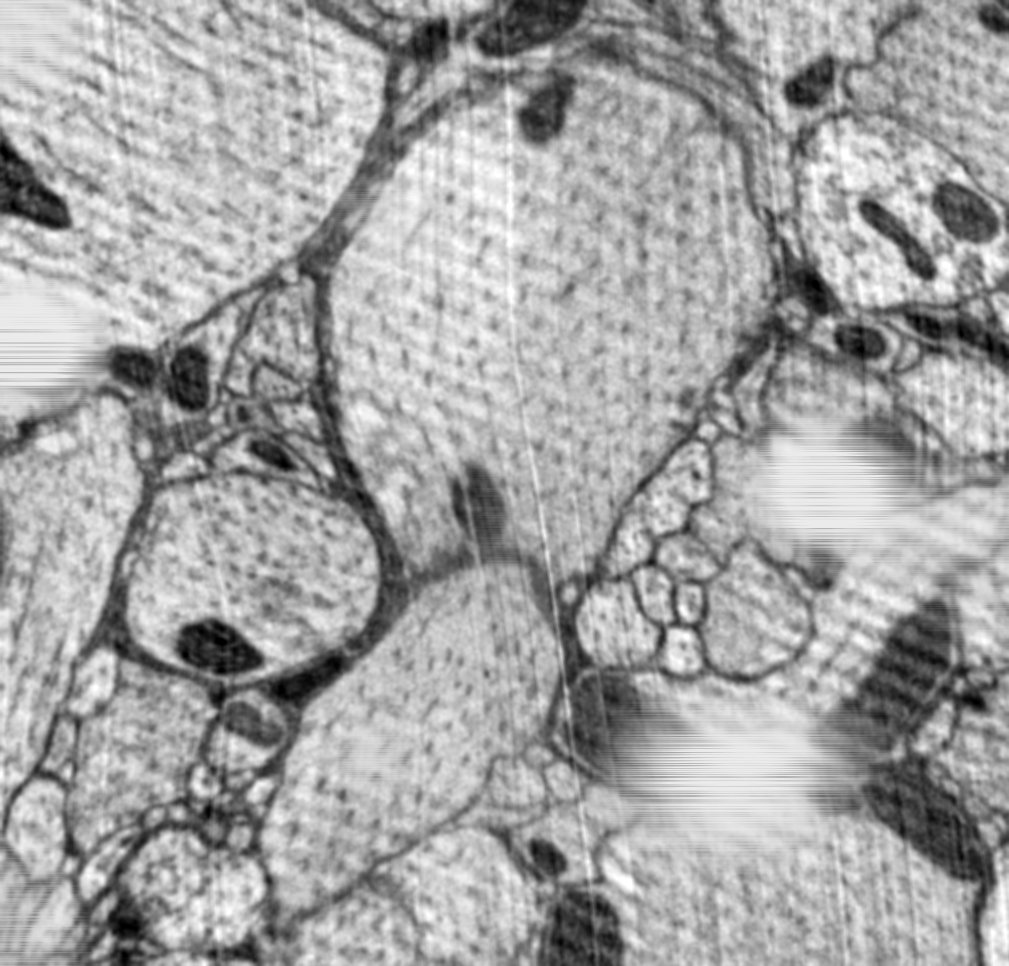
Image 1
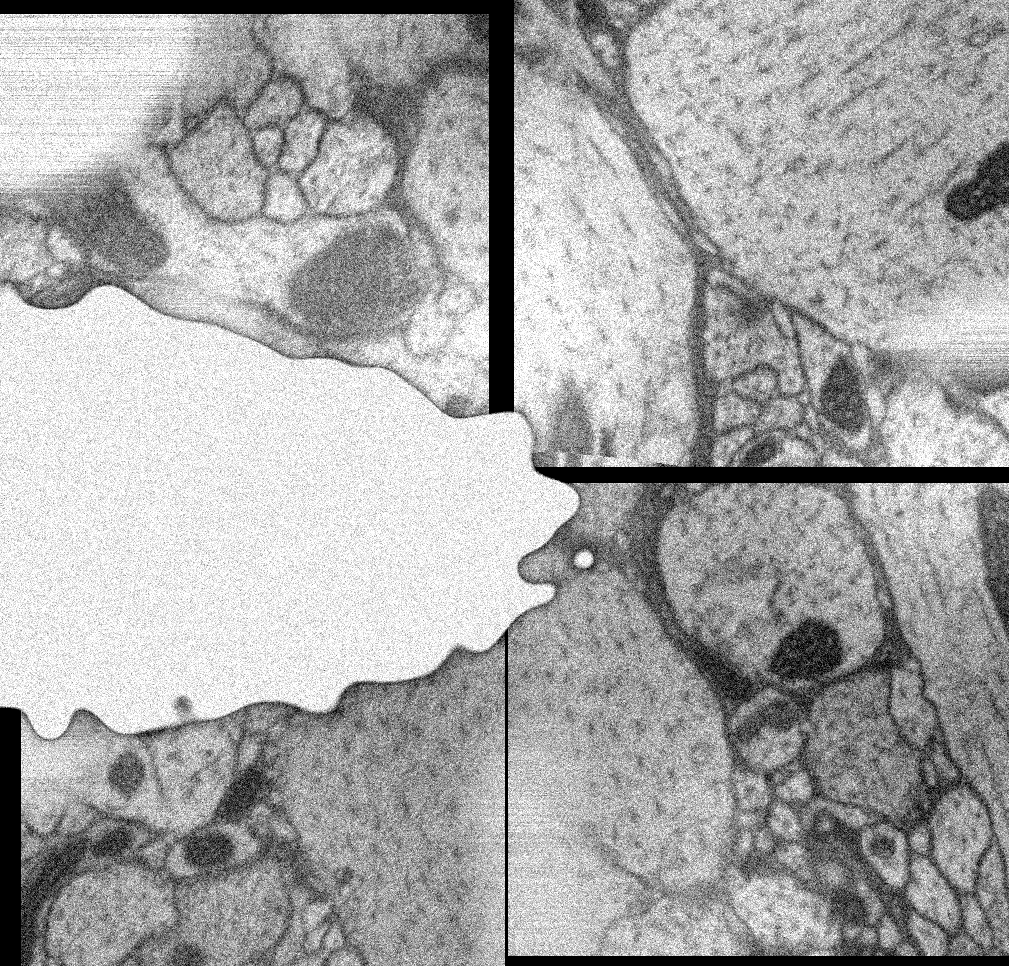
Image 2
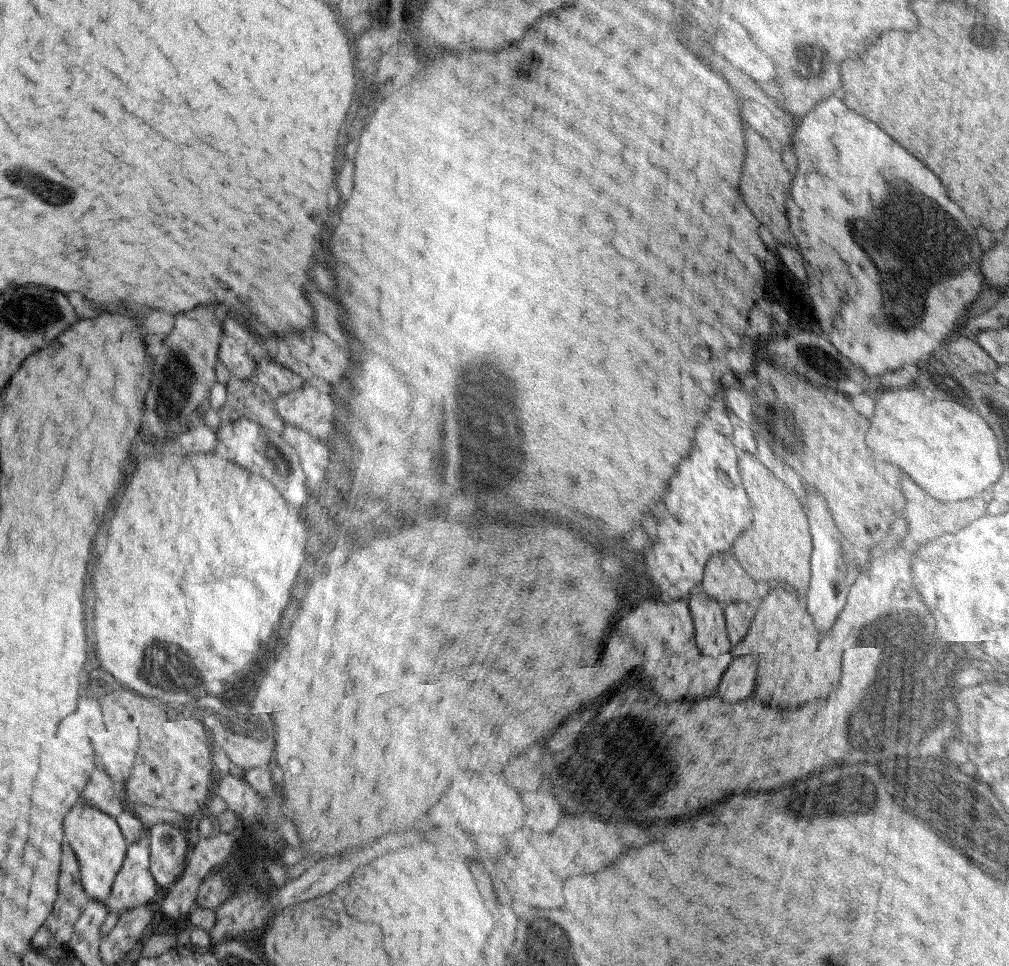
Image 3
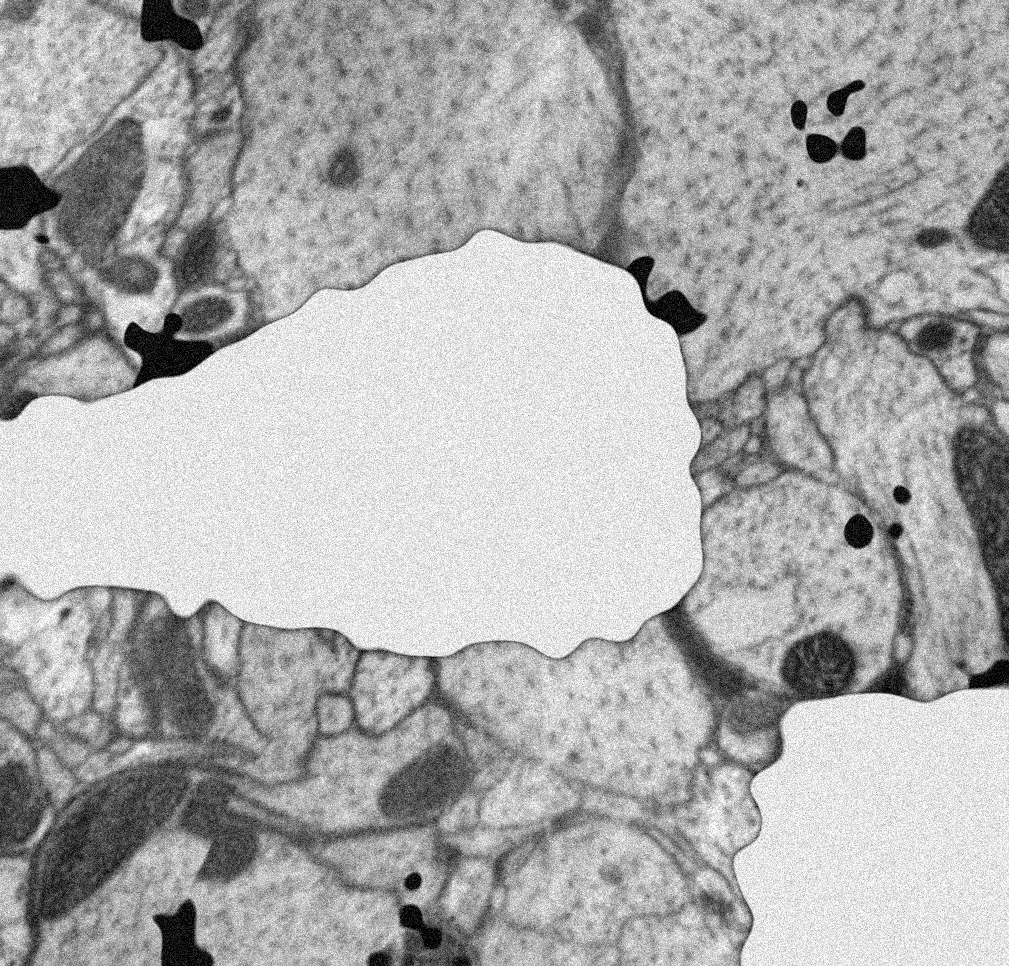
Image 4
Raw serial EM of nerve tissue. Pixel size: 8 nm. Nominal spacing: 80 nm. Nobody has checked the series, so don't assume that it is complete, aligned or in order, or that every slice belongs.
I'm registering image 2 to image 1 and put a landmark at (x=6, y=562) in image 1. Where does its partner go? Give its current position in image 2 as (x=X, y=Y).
(x=992, y=577)

